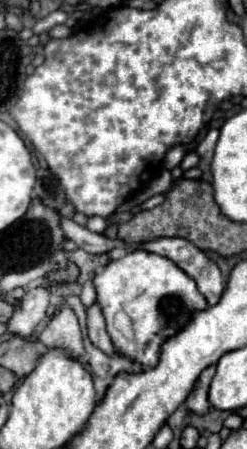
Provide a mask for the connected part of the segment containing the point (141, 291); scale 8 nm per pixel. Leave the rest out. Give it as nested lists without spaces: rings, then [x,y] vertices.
[[[135,249],[121,259],[109,261],[109,265],[95,275],[93,285],[115,349],[125,357],[139,361],[145,369],[157,365],[161,343],[181,331],[195,311],[203,311],[207,307],[205,297],[185,271],[167,257],[145,249]]]

